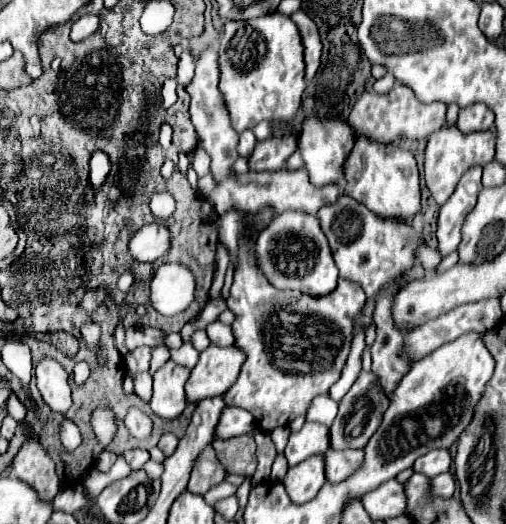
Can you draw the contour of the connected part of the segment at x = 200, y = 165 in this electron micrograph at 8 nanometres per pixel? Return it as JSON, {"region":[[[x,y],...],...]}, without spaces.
{"region":[[[197,147],[193,168],[198,174],[199,178],[210,172],[210,162],[211,158],[208,153],[201,147]]]}

